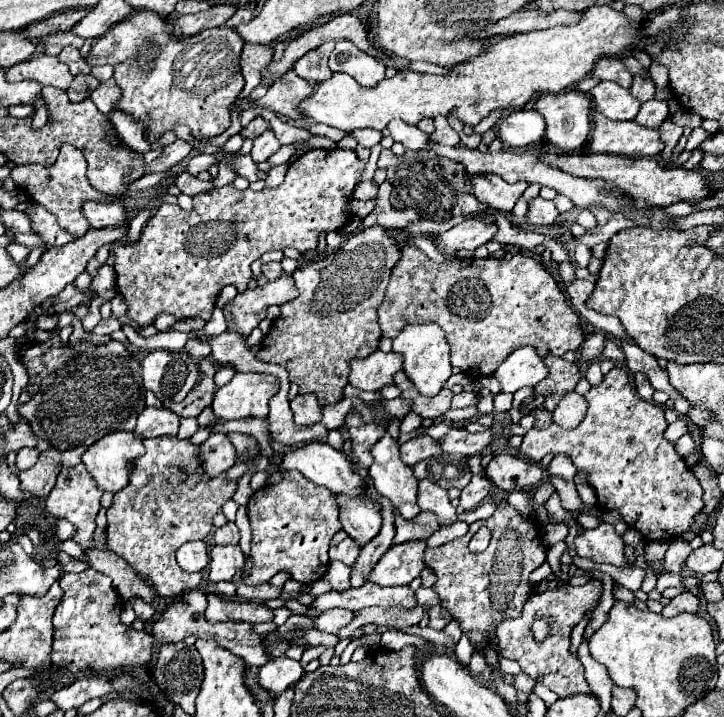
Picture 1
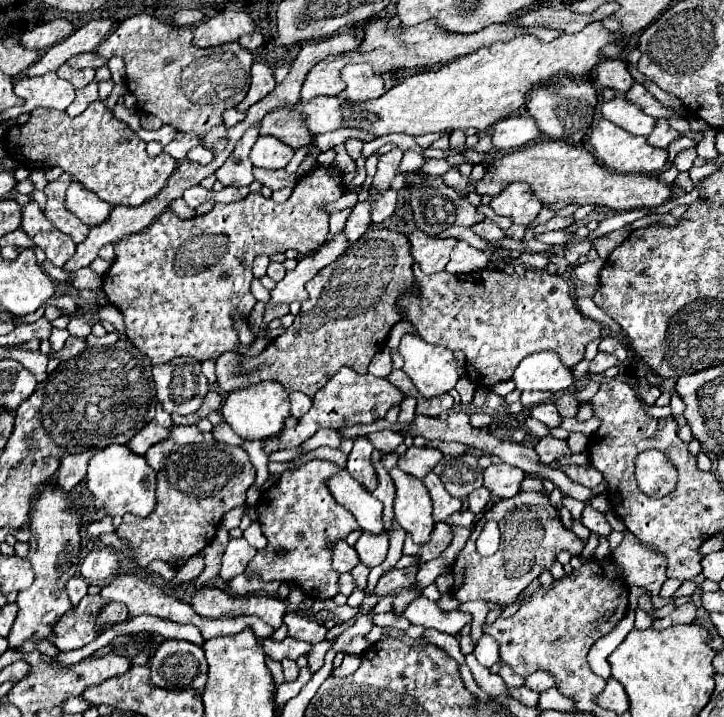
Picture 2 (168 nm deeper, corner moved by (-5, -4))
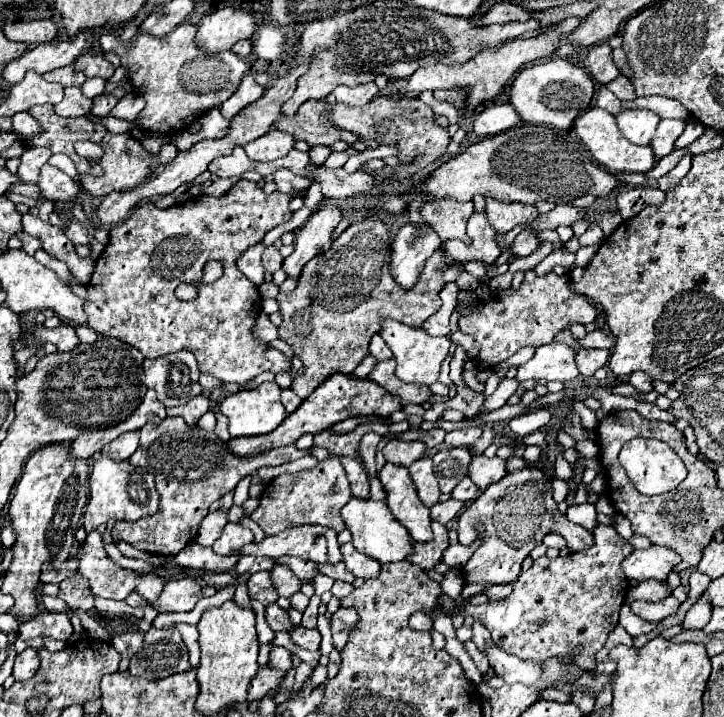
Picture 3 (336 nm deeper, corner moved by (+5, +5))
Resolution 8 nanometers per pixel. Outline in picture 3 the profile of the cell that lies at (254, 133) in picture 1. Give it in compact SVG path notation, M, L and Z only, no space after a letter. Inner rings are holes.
M311 99L311 101L305 101L293 117L281 115L279 121L275 123L275 127L281 127L285 133L291 133L295 139L307 141L309 147L331 145L339 139L347 141L349 145L357 141L355 133L337 129L327 119L323 119L321 117L323 111L325 111L325 103Z

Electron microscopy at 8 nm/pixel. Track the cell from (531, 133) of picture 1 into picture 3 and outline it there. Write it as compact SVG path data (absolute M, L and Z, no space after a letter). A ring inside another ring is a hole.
M511 103L491 105L477 115L477 119L473 121L473 131L479 137L491 137L491 135L509 131L519 123L521 123L521 117Z

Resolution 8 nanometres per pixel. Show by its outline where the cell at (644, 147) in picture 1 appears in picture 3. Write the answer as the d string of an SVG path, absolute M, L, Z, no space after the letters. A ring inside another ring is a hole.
M591 107L589 111L585 111L581 117L575 119L575 131L579 135L579 139L587 145L587 149L591 151L591 155L595 157L595 161L605 167L611 173L627 173L627 171L635 171L635 173L647 173L653 165L655 165L655 155L651 151L651 147L647 145L635 145L631 141L627 141L615 123L615 117L611 113L607 113L601 107Z

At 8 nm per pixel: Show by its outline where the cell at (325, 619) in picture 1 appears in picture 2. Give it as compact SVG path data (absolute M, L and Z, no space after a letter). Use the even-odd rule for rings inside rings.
M287 612L285 618L283 618L283 624L287 626L291 638L303 640L303 642L309 642L309 644L321 642L327 634L327 628L321 622L311 620L309 616L301 616L299 612Z

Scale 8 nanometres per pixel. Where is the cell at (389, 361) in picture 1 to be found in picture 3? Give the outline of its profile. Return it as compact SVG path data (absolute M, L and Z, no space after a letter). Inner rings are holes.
M333 373L307 399L303 399L303 403L293 413L289 413L283 419L283 425L279 425L279 429L275 429L263 437L235 437L229 441L229 445L231 445L231 449L235 449L235 453L243 453L243 455L263 453L263 451L279 447L279 445L291 445L299 435L305 435L305 433L315 435L347 417L359 417L359 415L389 417L397 409L401 409L399 397L391 395L387 389L383 389L375 381L357 379L357 377L351 377L345 373Z

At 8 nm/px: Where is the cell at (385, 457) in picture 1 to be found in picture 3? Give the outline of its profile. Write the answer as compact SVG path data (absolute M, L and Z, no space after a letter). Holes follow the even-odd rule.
M385 463L379 471L379 481L387 491L387 507L393 517L411 533L415 541L431 541L429 509L417 497L415 483L407 467Z

